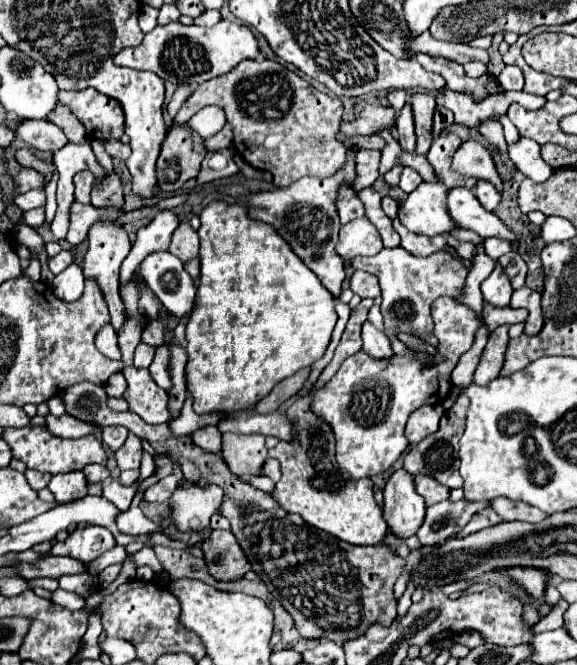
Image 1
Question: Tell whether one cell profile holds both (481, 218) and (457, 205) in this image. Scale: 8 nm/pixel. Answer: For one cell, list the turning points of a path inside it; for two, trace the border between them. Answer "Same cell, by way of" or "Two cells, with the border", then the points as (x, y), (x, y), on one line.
Same cell, by way of (476, 211)

